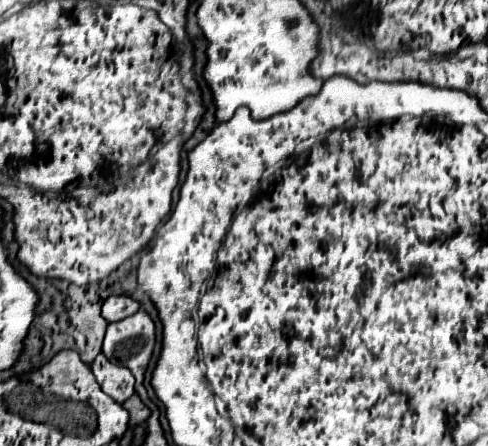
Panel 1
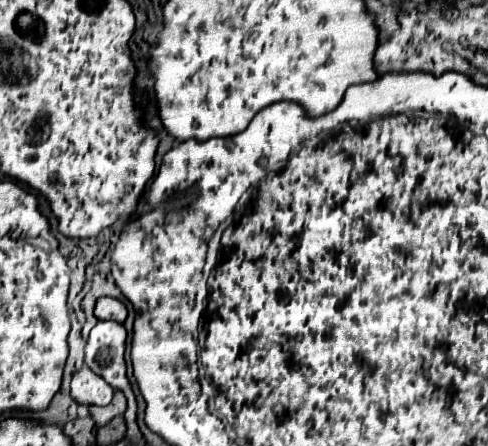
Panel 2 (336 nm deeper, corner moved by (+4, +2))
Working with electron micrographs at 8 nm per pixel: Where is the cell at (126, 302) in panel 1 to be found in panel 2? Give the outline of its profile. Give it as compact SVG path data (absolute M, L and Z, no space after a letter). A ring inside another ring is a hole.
M99 298L95 306L95 316L99 320L117 320L125 322L127 318L127 308L117 300L117 298Z

